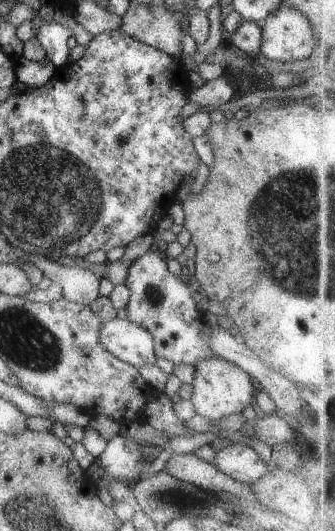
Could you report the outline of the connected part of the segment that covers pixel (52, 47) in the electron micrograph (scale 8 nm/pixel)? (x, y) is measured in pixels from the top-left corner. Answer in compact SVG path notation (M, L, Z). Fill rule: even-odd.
M55 21L50 25L42 26L38 34L37 38L44 47L47 59L56 68L67 65L70 50L67 41L73 35L71 28Z

